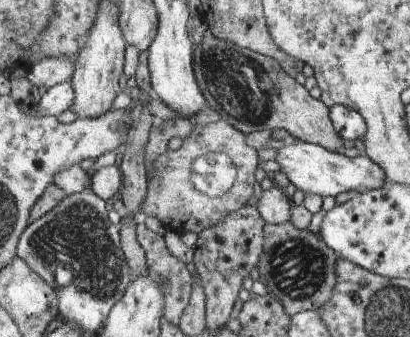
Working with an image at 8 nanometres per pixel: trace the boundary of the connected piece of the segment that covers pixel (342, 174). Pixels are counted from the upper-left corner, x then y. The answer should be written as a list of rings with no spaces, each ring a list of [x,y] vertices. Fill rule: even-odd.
[[[313,142],[289,143],[275,158],[281,170],[297,189],[305,193],[316,193],[322,197],[332,195],[334,198],[345,192],[365,193],[383,187],[388,179],[385,170],[367,154],[347,157],[341,152],[334,152]]]

